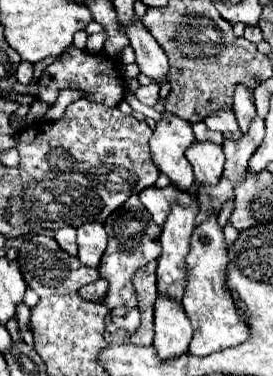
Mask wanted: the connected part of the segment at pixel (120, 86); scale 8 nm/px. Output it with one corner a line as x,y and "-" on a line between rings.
71,46
57,62
53,62
51,66
45,68
45,74
39,80
39,100
55,104
57,94
59,94
61,88
85,90
89,94
89,100
103,102
109,108
117,106
125,98
125,84
121,80
119,66
115,66
109,56
83,52
83,50
77,50
75,46

